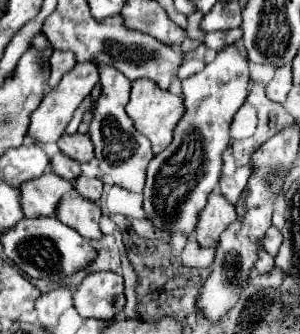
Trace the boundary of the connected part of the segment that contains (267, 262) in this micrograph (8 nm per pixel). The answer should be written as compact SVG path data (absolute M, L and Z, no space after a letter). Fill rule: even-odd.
M261 248L261 250L257 250L257 256L259 256L259 260L255 262L255 270L257 272L269 272L271 268L273 268L273 264L275 264L275 260Z

